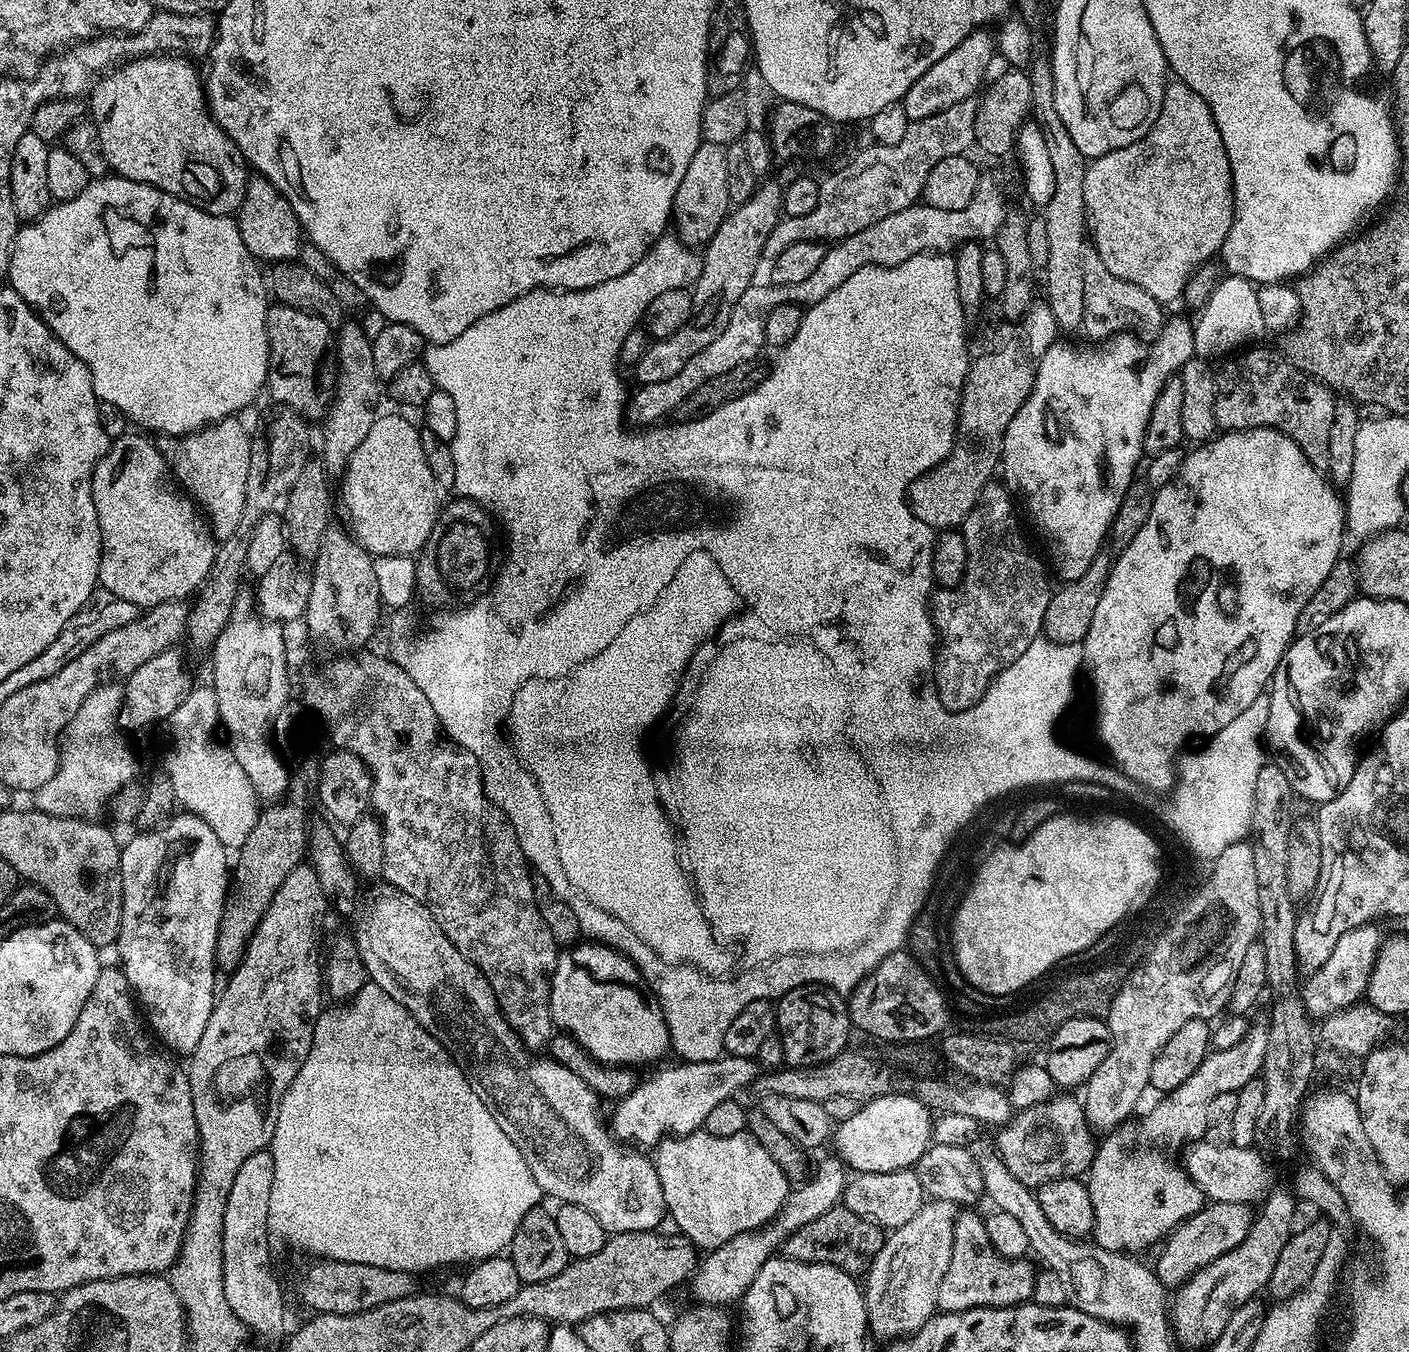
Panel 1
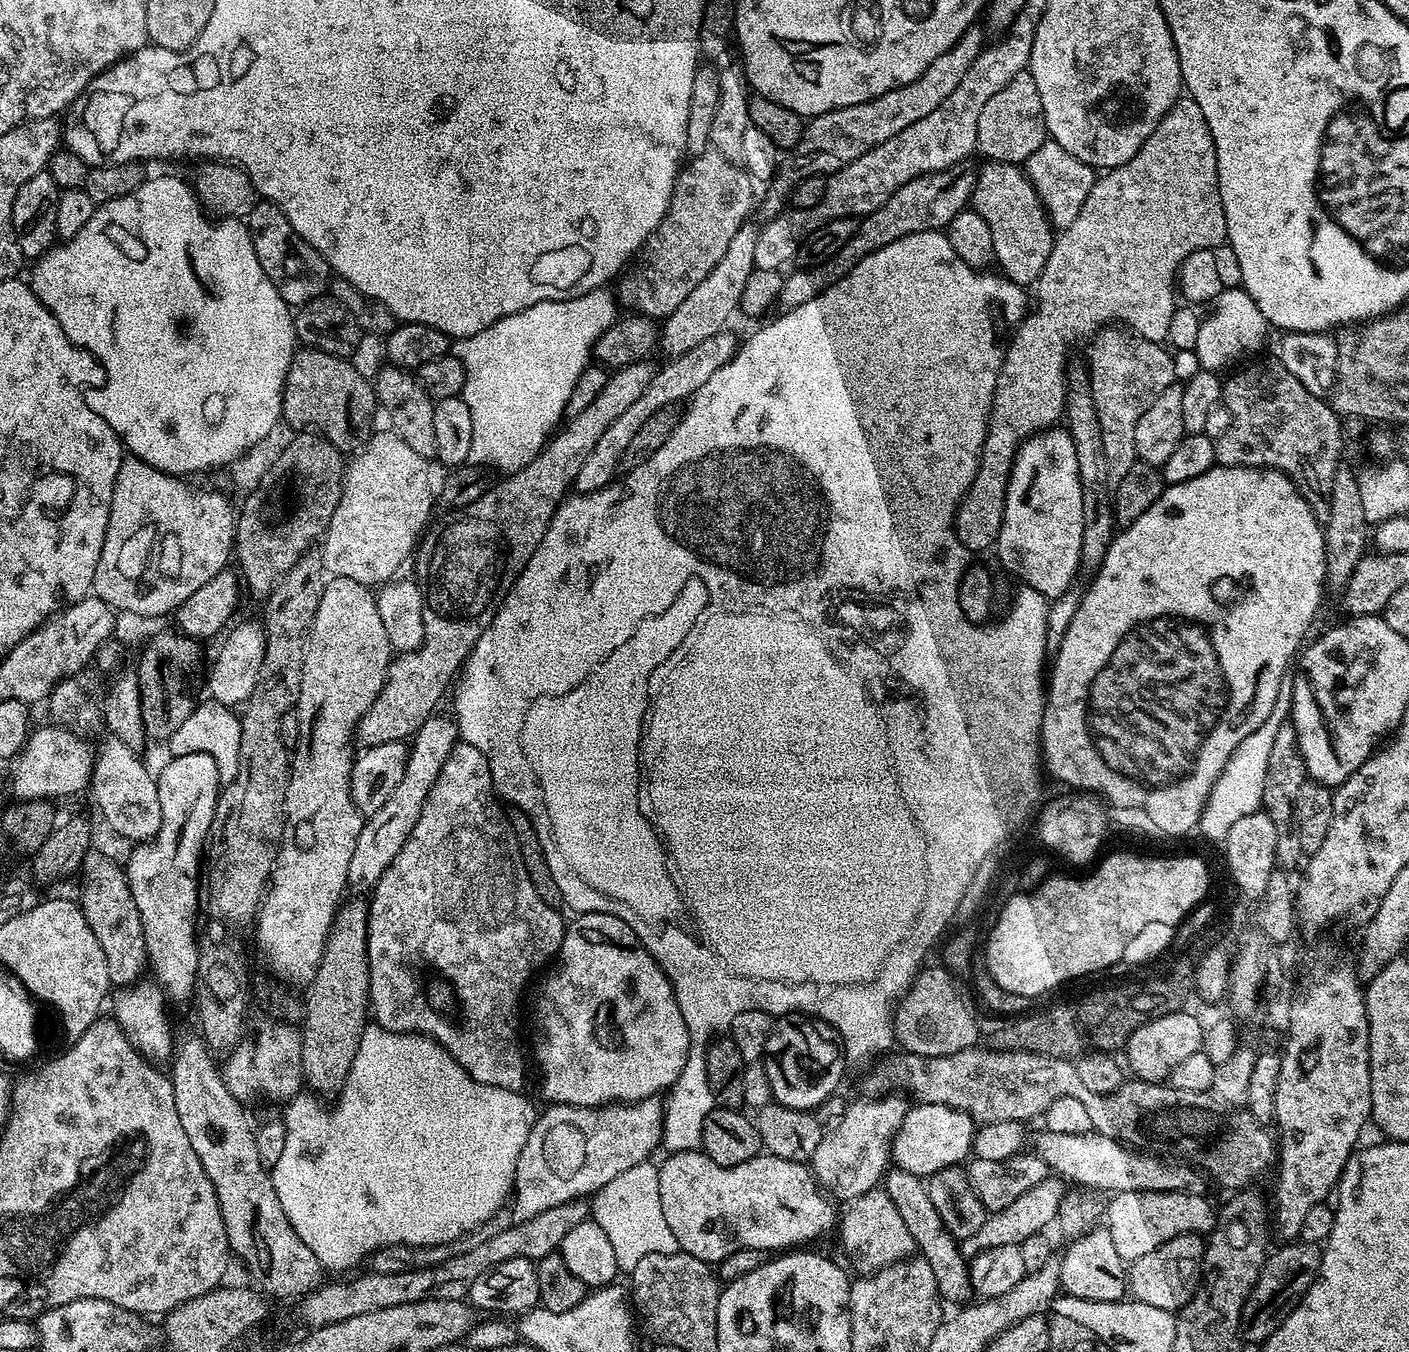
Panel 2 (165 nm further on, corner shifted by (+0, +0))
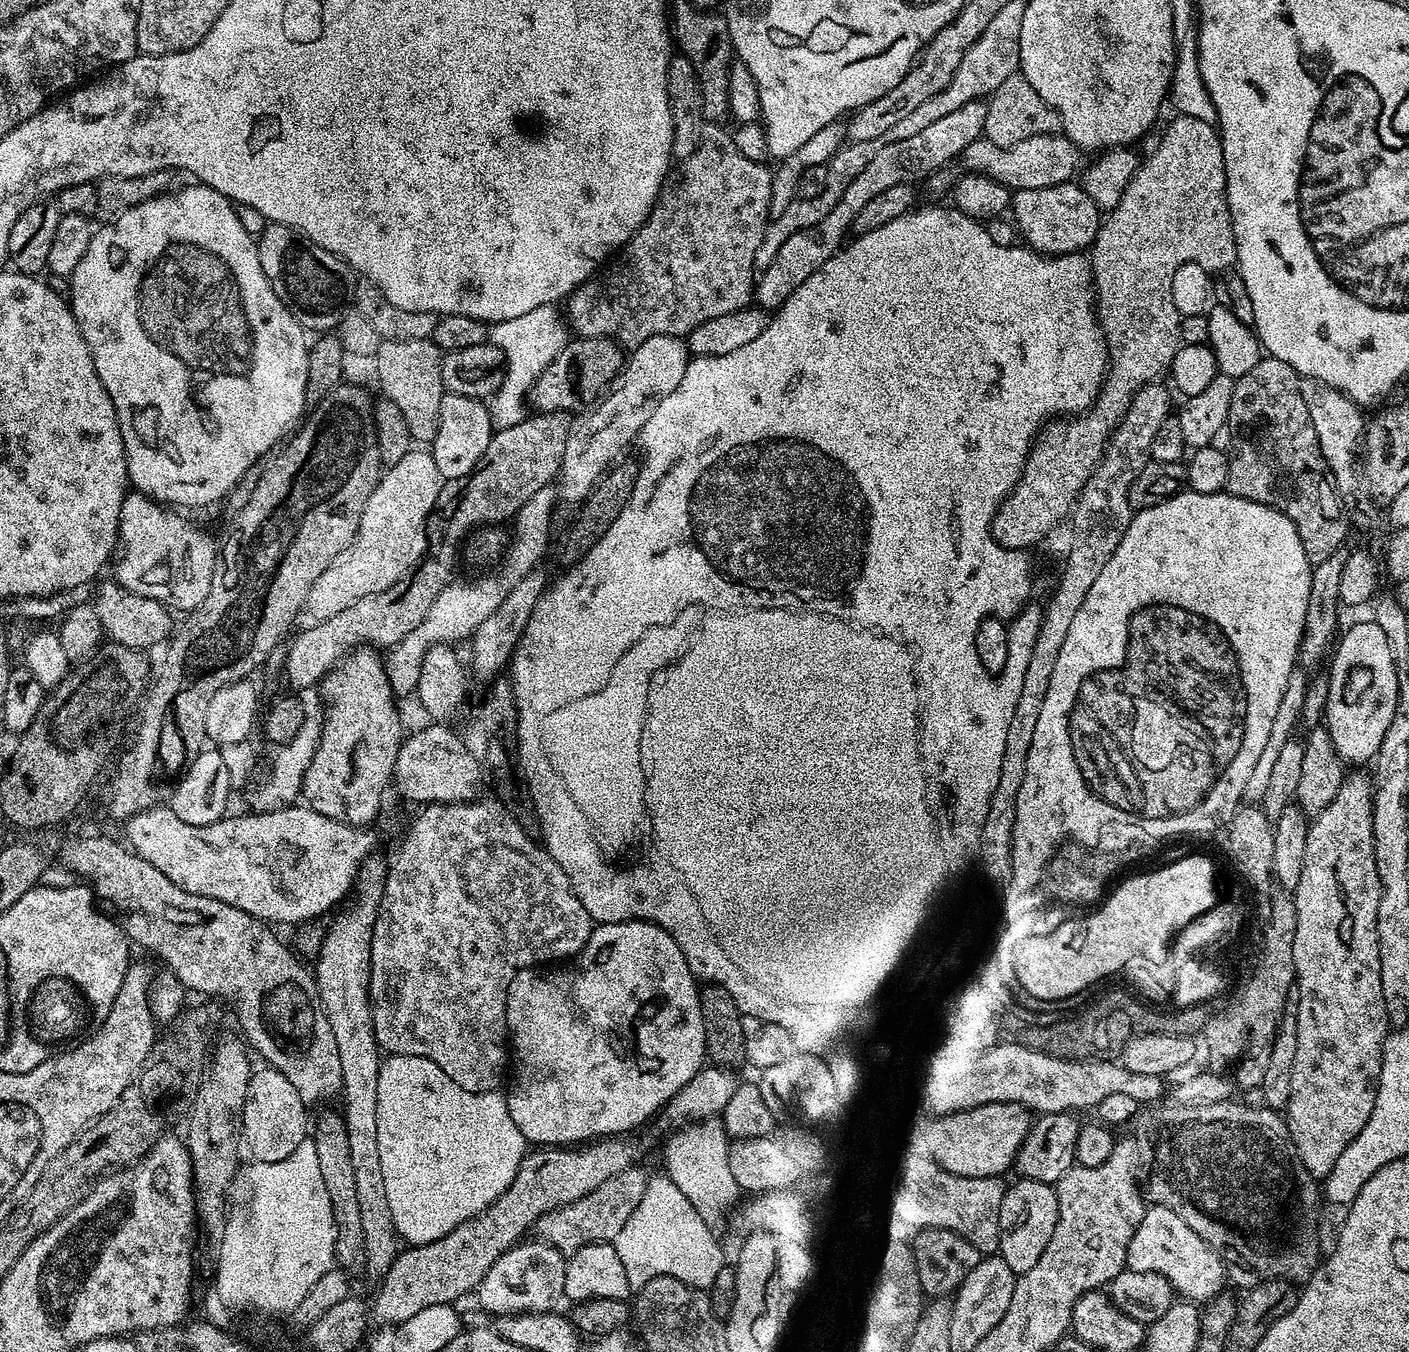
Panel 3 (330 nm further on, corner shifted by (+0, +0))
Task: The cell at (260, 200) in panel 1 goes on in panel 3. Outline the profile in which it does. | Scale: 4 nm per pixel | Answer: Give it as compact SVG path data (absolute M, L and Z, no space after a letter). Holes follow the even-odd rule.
M269 223L258 237L256 249L274 294L278 294L301 328L313 328L316 334L331 333L339 325L354 296L352 269L322 246L310 243L284 224Z

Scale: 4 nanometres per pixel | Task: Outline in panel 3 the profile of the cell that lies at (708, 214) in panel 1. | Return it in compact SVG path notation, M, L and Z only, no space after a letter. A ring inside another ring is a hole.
M705 123L694 154L690 154L690 158L686 158L679 167L680 173L676 177L673 175L671 178L665 179L664 185L660 188L658 198L646 218L646 222L633 234L632 239L624 245L619 253L620 264L614 265L613 268L605 267L603 269L603 272L605 271L604 277L602 277L602 272L602 275L595 283L589 282L583 285L582 290L577 290L567 297L568 316L566 312L566 320L570 328L570 323L572 323L572 328L576 331L573 333L577 337L615 340L621 348L631 350L637 348L642 342L646 342L646 338L654 338L655 336L687 337L688 333L693 332L698 326L702 326L702 322L710 322L710 318L718 318L721 314L730 314L731 312L737 312L739 308L749 307L750 301L754 296L752 264L755 265L757 263L756 251L758 246L762 246L762 238L764 237L764 232L768 229L770 219L768 206L770 204L770 190L772 189L772 172L768 168L769 165L767 163L750 162L750 158L745 158L738 151L738 146L734 146L732 132L729 129L724 129L724 126L719 123Z

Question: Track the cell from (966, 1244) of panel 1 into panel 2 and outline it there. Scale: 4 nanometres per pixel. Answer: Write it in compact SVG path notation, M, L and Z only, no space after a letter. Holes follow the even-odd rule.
M893 1167L883 1177L882 1190L888 1195L890 1202L894 1202L898 1214L902 1214L902 1222L906 1222L906 1230L910 1230L910 1238L914 1238L916 1243L916 1252L928 1263L930 1270L934 1270L941 1301L948 1303L949 1300L952 1306L963 1305L973 1295L969 1267L960 1252L959 1243L946 1230L938 1210L934 1210L934 1202L930 1202L925 1181L919 1176Z

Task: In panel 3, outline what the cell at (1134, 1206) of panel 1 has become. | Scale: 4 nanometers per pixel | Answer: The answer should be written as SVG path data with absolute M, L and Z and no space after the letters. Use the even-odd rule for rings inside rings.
M1145 1207L1142 1222L1138 1222L1134 1238L1130 1238L1126 1267L1130 1270L1162 1274L1162 1278L1170 1281L1179 1295L1180 1292L1184 1295L1181 1297L1192 1302L1207 1302L1225 1291L1224 1261L1206 1241L1198 1238L1198 1234L1194 1234L1194 1230L1190 1230L1190 1226L1186 1226L1186 1222L1182 1222L1182 1218L1178 1218L1178 1214L1174 1214L1174 1210L1169 1208Z

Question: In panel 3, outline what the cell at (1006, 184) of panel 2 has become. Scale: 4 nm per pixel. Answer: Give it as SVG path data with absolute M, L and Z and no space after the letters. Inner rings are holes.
M1069 182L1058 186L1042 186L1040 190L1013 191L1010 196L1010 216L1016 219L1016 224L1024 235L1023 243L1033 252L1038 252L1041 256L1070 256L1091 249L1096 240L1096 232L1100 229L1102 212L1079 183Z

